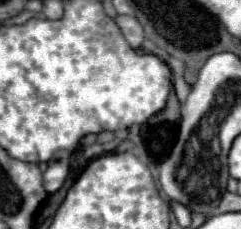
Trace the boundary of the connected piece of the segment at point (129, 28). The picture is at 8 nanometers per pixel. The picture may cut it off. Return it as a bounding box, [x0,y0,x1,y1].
[115,16,143,48]

